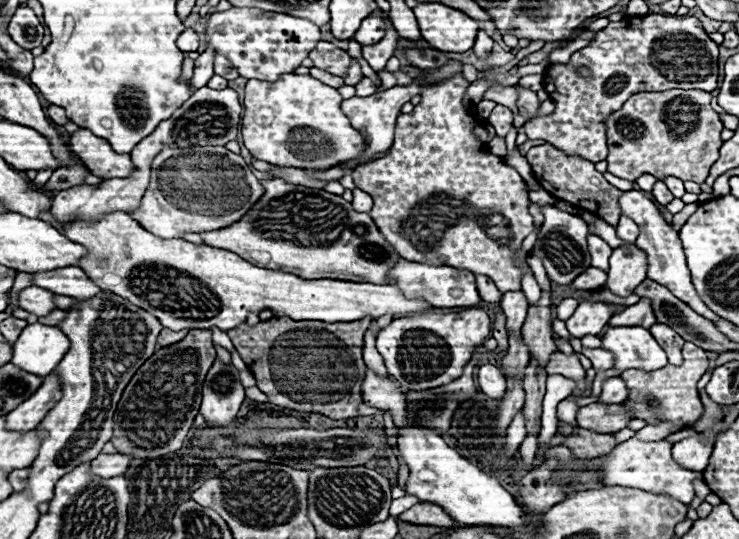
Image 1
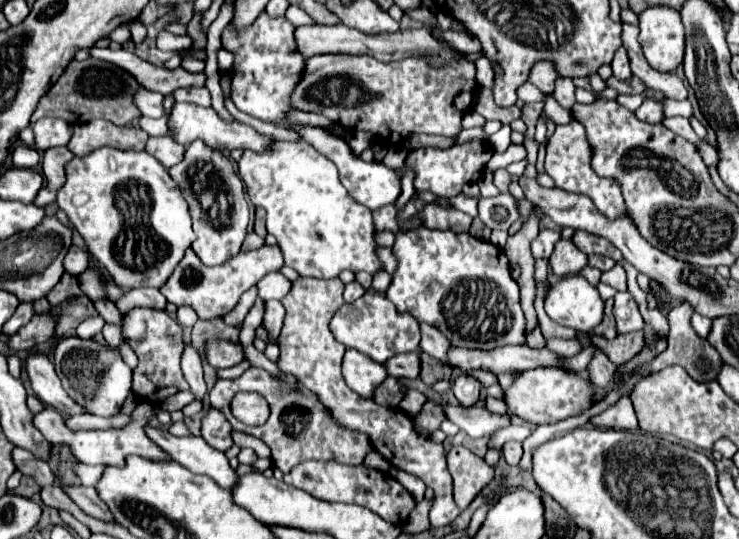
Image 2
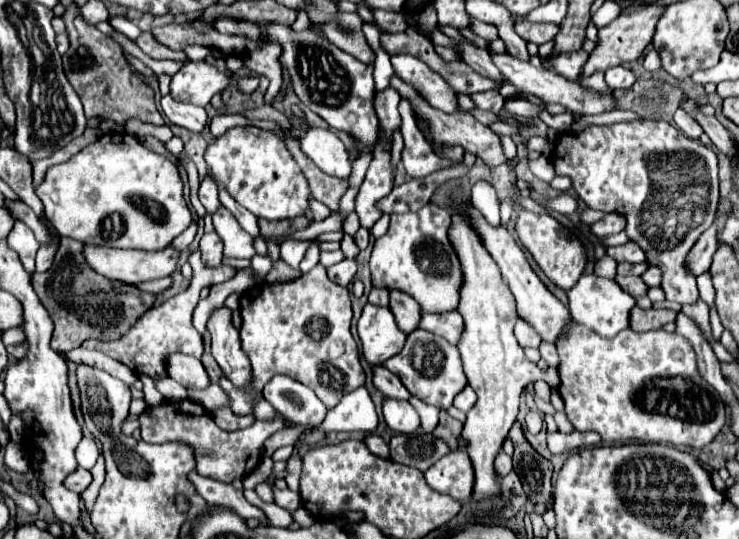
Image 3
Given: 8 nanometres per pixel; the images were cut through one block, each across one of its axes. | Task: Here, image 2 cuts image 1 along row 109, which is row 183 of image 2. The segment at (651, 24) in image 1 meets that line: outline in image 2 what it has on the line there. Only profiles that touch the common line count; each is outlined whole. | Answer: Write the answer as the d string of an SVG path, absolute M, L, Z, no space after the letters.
M572 120L566 126L556 126L556 132L552 134L552 138L548 140L548 146L546 146L546 158L544 158L546 174L554 180L554 184L558 188L572 192L572 194L588 196L594 202L594 206L602 214L606 214L608 220L618 220L618 218L632 220L632 216L624 204L624 196L622 196L618 180L616 178L600 178L590 166L592 154L594 154L594 150L586 140L586 130L582 128L580 122Z

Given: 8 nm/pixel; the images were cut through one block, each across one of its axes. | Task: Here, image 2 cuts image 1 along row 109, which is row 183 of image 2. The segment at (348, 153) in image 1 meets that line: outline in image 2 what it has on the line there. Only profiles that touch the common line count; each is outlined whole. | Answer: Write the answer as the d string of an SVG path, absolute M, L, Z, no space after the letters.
M278 142L270 154L254 154L246 150L238 160L238 174L246 186L250 202L268 212L268 234L276 236L286 266L298 270L300 276L336 278L342 270L366 270L374 274L378 268L382 268L374 254L376 242L372 212L350 198L348 190L338 180L334 162L330 162L308 142Z

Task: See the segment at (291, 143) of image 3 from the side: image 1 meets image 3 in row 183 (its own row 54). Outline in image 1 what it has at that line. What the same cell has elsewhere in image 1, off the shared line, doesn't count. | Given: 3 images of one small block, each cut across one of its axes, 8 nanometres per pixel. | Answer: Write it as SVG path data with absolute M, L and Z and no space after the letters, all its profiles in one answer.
M320 40L316 44L316 48L310 52L308 56L316 68L320 70L328 70L332 74L338 74L338 76L344 76L346 74L346 66L350 64L350 56L348 52L336 48L332 42L324 42Z

